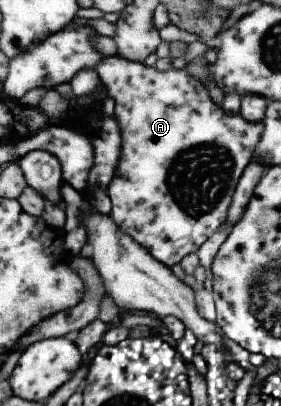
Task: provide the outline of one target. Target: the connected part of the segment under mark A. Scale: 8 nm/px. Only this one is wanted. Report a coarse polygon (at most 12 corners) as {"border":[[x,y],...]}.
{"border":[[105,56],[109,217],[171,268],[226,222],[265,125]]}

